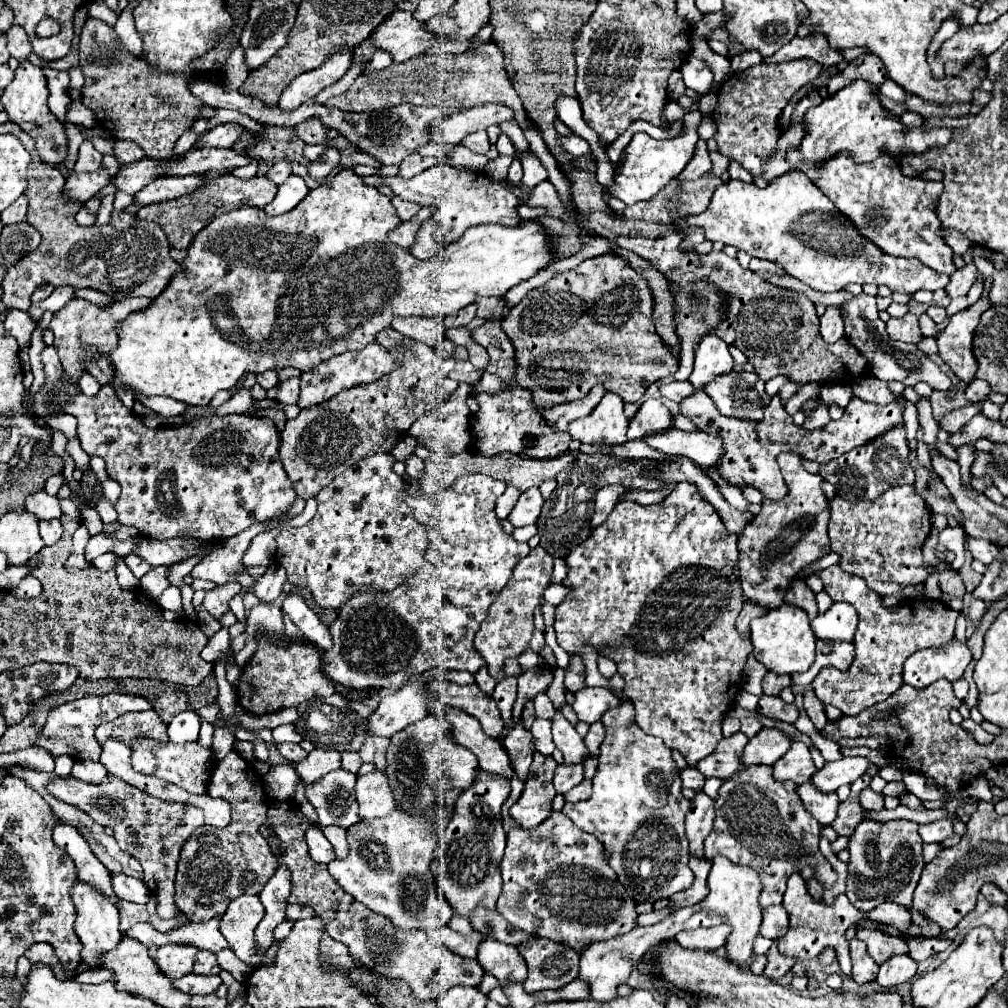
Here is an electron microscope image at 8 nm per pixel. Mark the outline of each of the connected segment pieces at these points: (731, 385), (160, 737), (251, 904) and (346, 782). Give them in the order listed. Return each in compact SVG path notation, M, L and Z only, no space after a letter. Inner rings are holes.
M732 371L730 375L718 377L718 381L706 385L706 393L724 415L750 421L762 419L762 411L770 403L764 381L760 381L754 371Z
M152 709L142 711L142 713L126 713L126 715L122 715L114 721L108 721L96 729L96 739L100 743L104 743L108 737L114 737L130 747L132 739L138 735L152 737L158 743L168 741L166 723L162 723L162 719Z
M242 895L238 899L234 899L226 913L220 919L220 933L224 935L224 939L228 941L228 947L248 965L256 965L256 955L254 955L254 927L260 923L260 919L264 917L264 907L258 899L258 895Z
M344 769L326 773L322 779L306 787L306 799L318 813L318 827L338 825L352 827L358 823L358 803L354 797L356 777Z

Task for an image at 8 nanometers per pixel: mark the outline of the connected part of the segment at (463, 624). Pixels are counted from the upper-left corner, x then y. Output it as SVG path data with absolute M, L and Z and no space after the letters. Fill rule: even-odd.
M464 475L454 481L452 487L434 493L420 495L418 487L410 477L404 479L406 489L402 499L428 529L428 549L426 549L426 565L420 567L406 583L398 585L392 591L372 591L364 587L358 595L352 595L346 605L340 607L336 621L330 625L332 631L332 647L324 653L322 665L324 673L340 685L354 689L400 689L408 677L418 675L432 667L444 669L462 669L476 673L486 665L482 655L474 649L474 635L482 621L488 615L488 609L502 587L508 583L512 569L520 559L530 553L528 543L518 543L514 537L506 535L502 523L494 515L494 501L502 495L506 485L502 481L490 479L486 475Z

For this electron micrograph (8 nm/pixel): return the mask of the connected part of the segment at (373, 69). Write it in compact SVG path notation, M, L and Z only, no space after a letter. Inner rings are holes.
M376 51L372 55L372 59L366 63L366 67L364 67L362 73L366 73L366 75L368 73L378 73L378 71L386 69L390 63L392 63L392 59L390 59L390 55L386 55L386 51Z

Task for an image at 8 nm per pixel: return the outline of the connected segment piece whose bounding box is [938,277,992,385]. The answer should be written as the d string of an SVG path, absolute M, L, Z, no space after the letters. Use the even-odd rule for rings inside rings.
M988 277L982 297L968 309L952 315L948 327L944 331L940 331L940 337L938 337L940 357L954 371L954 375L958 379L962 379L966 385L974 379L974 375L978 371L976 359L972 353L972 337L974 337L982 311L988 309L986 295L988 295L990 287L992 287L992 279Z

